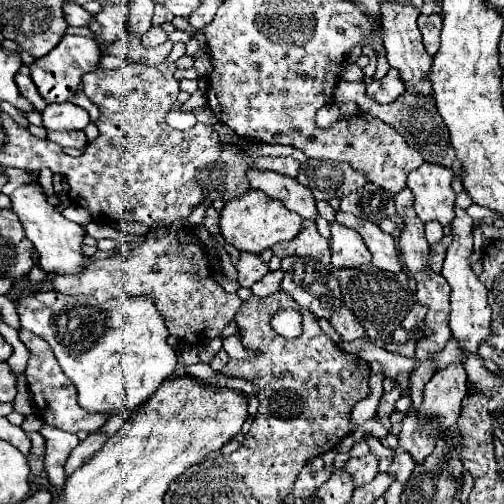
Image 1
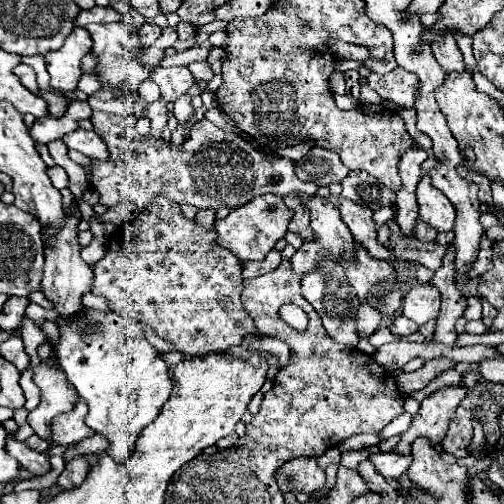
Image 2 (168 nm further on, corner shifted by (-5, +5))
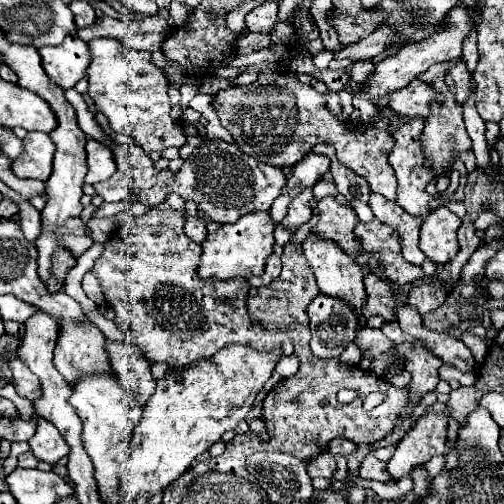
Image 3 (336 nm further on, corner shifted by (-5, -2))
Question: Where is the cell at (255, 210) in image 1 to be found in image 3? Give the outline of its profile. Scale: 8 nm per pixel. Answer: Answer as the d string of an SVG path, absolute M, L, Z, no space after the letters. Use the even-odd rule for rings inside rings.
M253 212L241 216L235 224L223 224L217 232L207 234L205 244L201 244L203 254L199 262L199 276L203 280L231 280L231 278L249 278L261 276L265 268L265 260L273 252L273 230L275 224L269 212Z

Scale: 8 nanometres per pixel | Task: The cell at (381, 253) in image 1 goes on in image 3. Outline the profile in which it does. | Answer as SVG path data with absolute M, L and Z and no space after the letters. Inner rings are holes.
M327 196L317 200L317 214L319 222L315 224L313 232L317 232L325 240L333 240L351 258L357 258L359 248L353 236L353 228L359 222L359 218L355 210L351 206L341 206L335 198Z

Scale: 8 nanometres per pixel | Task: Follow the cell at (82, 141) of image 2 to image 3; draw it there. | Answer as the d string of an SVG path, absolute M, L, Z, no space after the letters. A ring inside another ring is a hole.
M97 140L87 142L87 166L89 166L89 172L85 176L85 184L103 182L109 176L113 176L113 172L117 170L113 152L109 152L109 148L105 148Z

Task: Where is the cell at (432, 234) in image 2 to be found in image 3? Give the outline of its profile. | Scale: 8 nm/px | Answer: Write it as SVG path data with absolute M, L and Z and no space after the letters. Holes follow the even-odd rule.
M371 194L369 206L375 214L375 218L383 224L387 224L401 236L401 248L403 258L411 264L419 264L425 260L425 254L419 248L419 232L422 219L413 217L403 210L395 201L383 198L381 194Z

